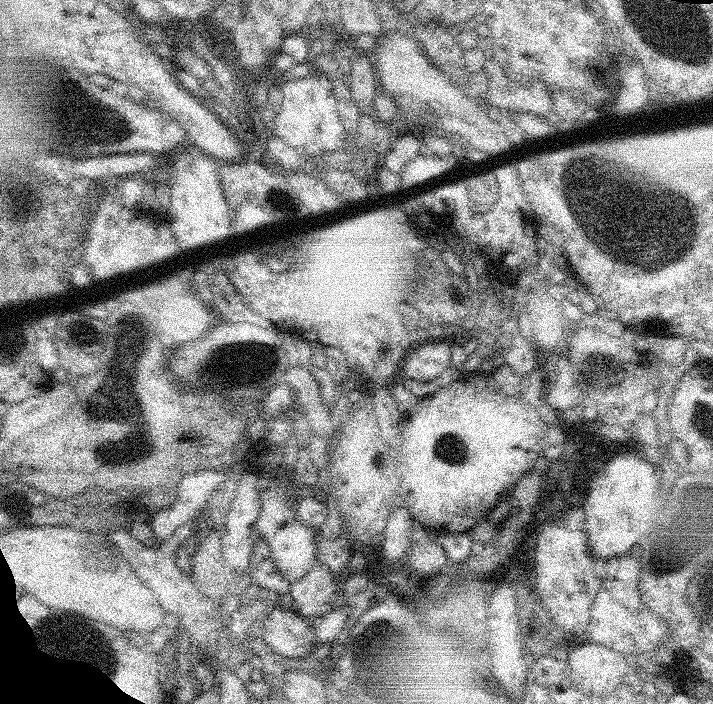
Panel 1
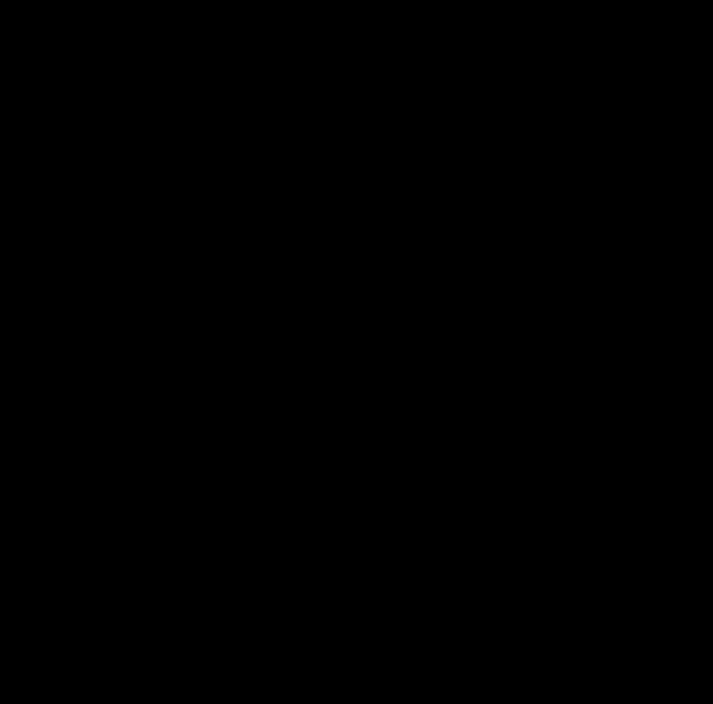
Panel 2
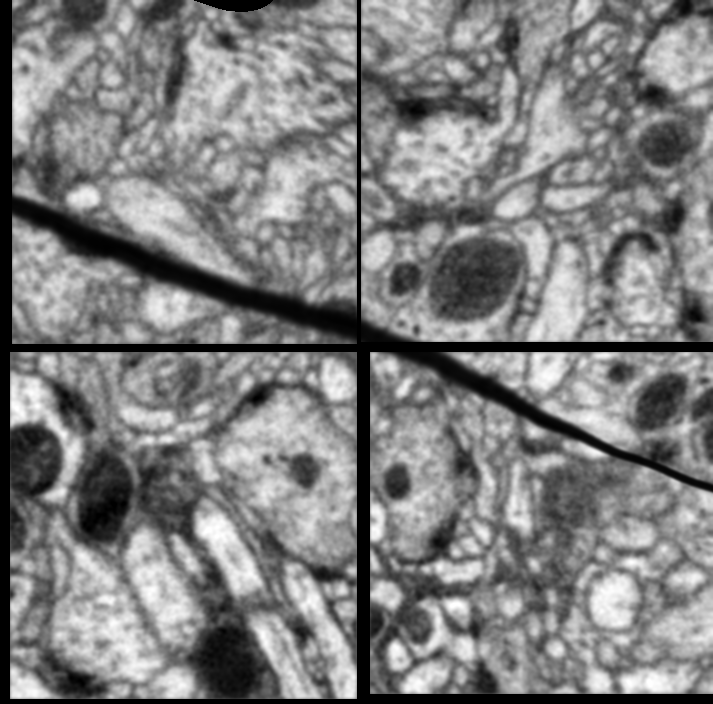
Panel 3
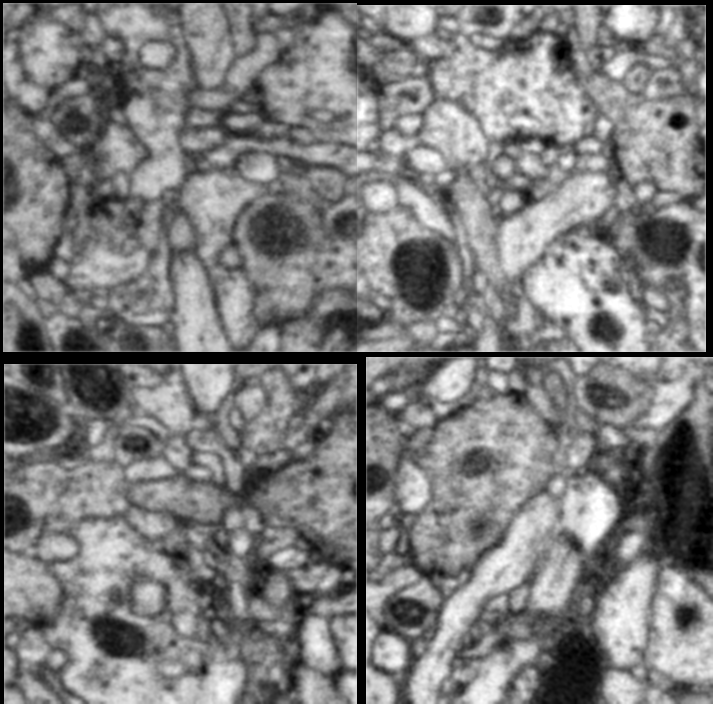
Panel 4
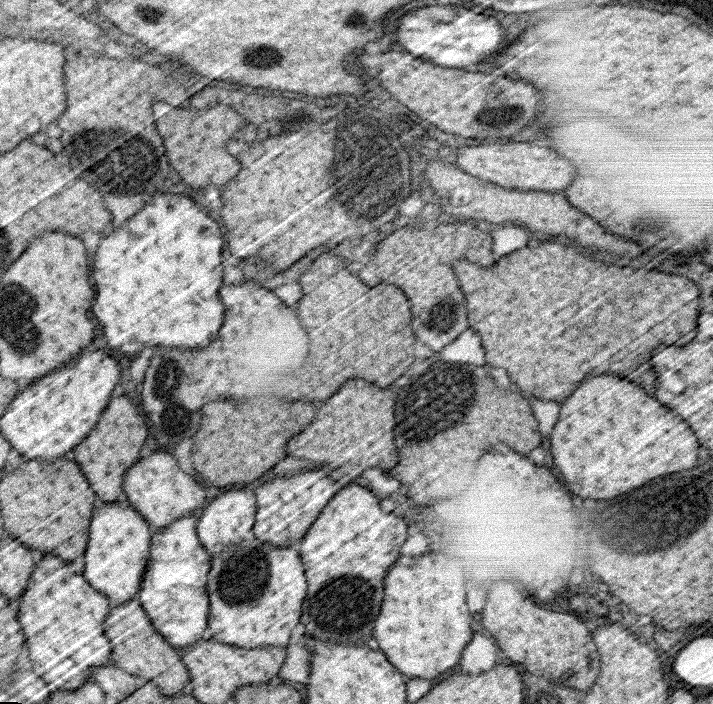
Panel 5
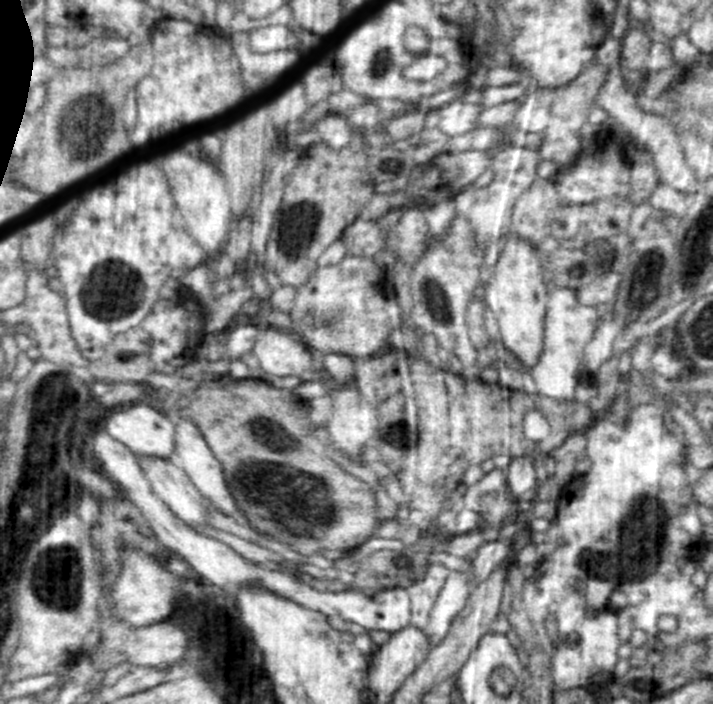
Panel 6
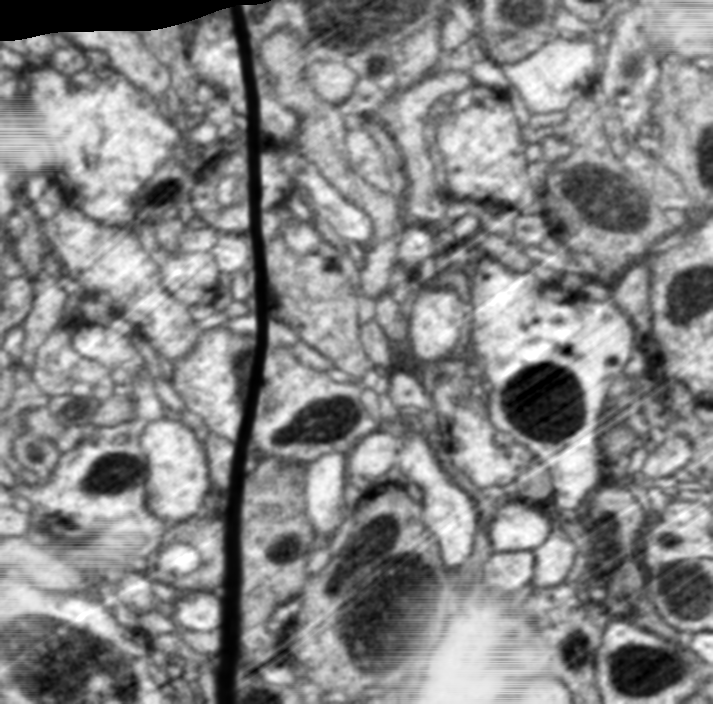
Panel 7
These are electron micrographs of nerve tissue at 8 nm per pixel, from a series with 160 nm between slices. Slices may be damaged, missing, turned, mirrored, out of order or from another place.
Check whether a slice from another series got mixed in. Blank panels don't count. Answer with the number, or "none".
5

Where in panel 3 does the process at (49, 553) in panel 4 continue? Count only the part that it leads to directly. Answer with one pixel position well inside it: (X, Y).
(685, 578)

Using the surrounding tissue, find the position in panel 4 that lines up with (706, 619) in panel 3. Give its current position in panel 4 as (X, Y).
(56, 596)

